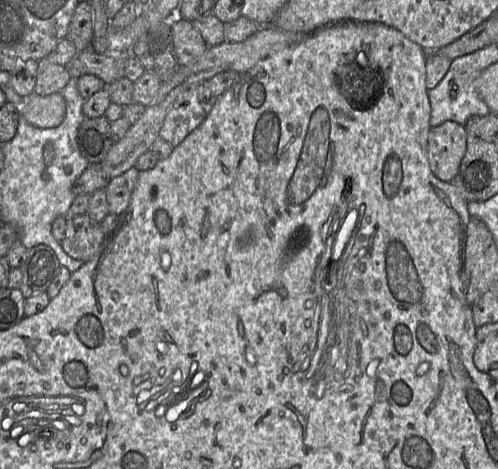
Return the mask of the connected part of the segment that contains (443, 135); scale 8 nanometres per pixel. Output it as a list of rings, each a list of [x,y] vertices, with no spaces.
[[[445,121],[432,127],[428,135],[427,157],[431,171],[440,180],[452,182],[466,153],[465,126]]]

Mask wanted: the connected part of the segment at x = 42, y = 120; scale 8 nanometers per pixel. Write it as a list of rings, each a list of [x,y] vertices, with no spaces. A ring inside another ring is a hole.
[[[34,92],[23,97],[20,114],[38,128],[59,126],[66,114],[66,101],[60,92],[41,96]]]

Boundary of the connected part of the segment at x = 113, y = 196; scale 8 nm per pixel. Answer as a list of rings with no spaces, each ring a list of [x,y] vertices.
[[[133,166],[109,181],[105,189],[109,213],[120,216],[128,208],[138,173],[139,171]]]

